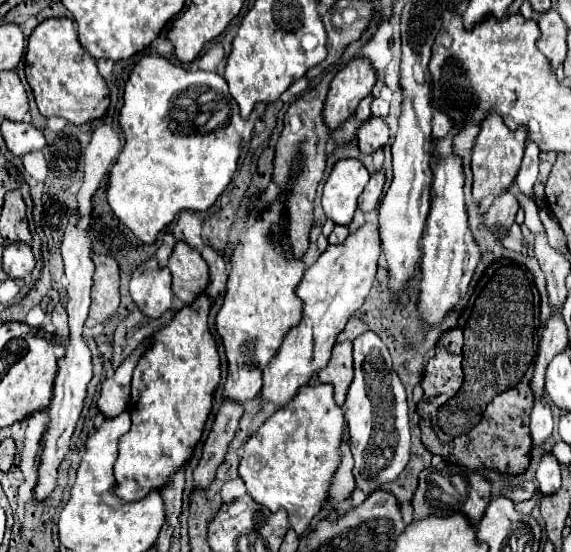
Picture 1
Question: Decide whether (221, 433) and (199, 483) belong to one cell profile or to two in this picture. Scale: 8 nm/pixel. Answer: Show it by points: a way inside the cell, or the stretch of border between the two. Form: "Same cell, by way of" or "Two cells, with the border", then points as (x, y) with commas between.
Same cell, by way of (208, 467)

